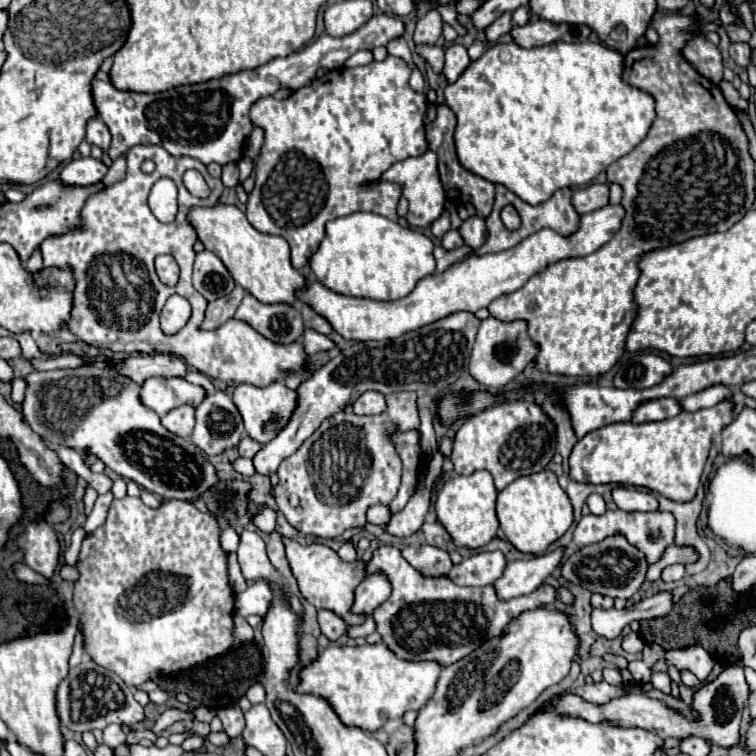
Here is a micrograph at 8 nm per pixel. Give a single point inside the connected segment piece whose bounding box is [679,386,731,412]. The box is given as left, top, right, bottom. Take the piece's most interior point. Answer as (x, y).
(713, 395)

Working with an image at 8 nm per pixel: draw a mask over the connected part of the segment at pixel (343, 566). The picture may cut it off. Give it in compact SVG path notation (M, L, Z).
M283 538L285 542L285 550L287 550L287 558L291 564L291 570L299 582L301 594L305 596L307 602L311 602L317 610L331 610L337 616L341 616L349 626L353 624L361 624L365 620L365 616L355 614L351 610L353 606L353 594L355 588L359 586L359 582L367 576L365 574L365 562L355 560L355 562L343 562L339 558L339 554L335 550L331 550L325 544L309 544L309 546L301 546L297 542L293 542L291 538Z

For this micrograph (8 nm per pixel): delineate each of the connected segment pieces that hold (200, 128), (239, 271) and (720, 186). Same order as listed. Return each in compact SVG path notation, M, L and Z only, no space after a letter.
M379 14L365 22L357 32L335 38L323 34L319 40L309 44L301 52L293 52L283 58L275 58L259 68L235 72L217 80L207 80L201 84L177 86L159 94L141 94L141 92L121 92L109 82L93 80L93 96L99 118L111 130L113 142L109 148L109 158L127 154L129 148L139 144L159 144L171 156L191 156L203 164L217 162L229 164L239 162L243 154L245 138L251 134L255 124L249 118L249 108L263 96L275 94L279 88L299 90L315 80L319 68L335 70L345 64L349 56L357 50L373 50L385 46L389 40L403 34L403 22L397 16Z
M217 202L213 206L193 206L187 216L205 250L211 250L231 272L233 280L263 304L295 304L295 290L305 288L305 278L291 266L289 244L281 236L255 230L245 214L233 206Z
M657 10L651 26L657 30L659 42L637 46L625 54L623 78L631 86L655 96L657 120L637 148L607 168L607 184L619 184L623 188L621 206L625 208L625 216L621 228L597 252L583 258L559 260L529 278L523 288L499 296L489 304L491 316L499 320L529 322L529 336L541 346L535 362L543 372L565 376L599 376L611 370L625 352L625 338L637 316L633 292L641 274L637 268L639 258L651 250L681 244L695 236L725 232L739 222L755 202L755 162L749 156L749 138L737 114L725 102L719 86L701 76L681 54L687 40L699 34L697 30L691 30L695 22L697 16L663 14Z

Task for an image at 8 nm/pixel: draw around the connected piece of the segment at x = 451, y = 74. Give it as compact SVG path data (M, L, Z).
M453 44L453 46L445 52L445 68L443 68L443 74L445 74L447 82L453 84L469 64L471 64L471 60L469 60L469 56L467 56L465 46Z

